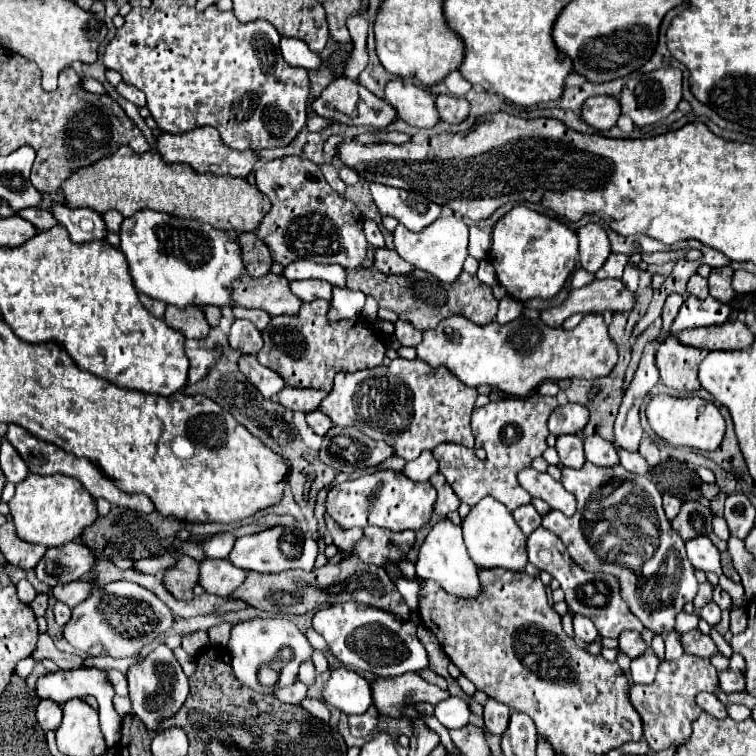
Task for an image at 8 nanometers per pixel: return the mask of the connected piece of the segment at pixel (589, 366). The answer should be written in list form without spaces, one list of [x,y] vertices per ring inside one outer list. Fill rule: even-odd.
[[[456,314],[442,320],[436,328],[424,330],[416,352],[432,368],[450,368],[466,386],[478,388],[488,384],[516,398],[530,396],[544,380],[608,376],[618,360],[616,346],[600,314],[586,314],[574,330],[564,330],[562,326],[550,328],[542,320],[530,318],[516,318],[508,324],[494,320],[478,326]]]

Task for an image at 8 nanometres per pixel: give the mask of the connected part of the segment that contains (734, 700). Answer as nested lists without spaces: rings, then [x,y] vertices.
[[[720,686],[714,688],[714,694],[718,696],[718,700],[722,700],[722,704],[746,704],[748,694],[746,692],[736,692],[736,694],[726,694]]]

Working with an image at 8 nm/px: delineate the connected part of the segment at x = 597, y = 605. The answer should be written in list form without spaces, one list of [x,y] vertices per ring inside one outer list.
[[[542,526],[536,528],[530,536],[528,536],[528,562],[534,564],[538,570],[546,570],[552,578],[556,578],[560,582],[560,588],[566,594],[566,604],[572,612],[576,614],[584,614],[588,618],[592,618],[596,630],[600,636],[604,638],[618,638],[622,630],[638,630],[642,632],[644,626],[642,622],[630,612],[628,604],[620,598],[620,586],[618,580],[610,574],[594,574],[594,572],[584,572],[580,566],[576,566],[564,544],[548,530],[544,530]]]

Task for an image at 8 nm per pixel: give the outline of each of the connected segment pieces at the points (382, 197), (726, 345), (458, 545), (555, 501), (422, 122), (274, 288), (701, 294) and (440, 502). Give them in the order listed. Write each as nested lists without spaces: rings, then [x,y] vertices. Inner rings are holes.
[[[370,184],[372,198],[382,216],[394,216],[412,232],[420,232],[440,216],[440,206],[418,192],[398,190],[384,184]]]
[[[726,320],[726,324],[712,328],[692,328],[690,332],[680,332],[678,340],[686,346],[706,348],[706,350],[744,350],[754,342],[754,334],[740,320]]]
[[[442,518],[430,528],[430,532],[424,538],[420,552],[418,552],[416,576],[426,578],[426,580],[434,580],[436,584],[440,584],[450,594],[458,594],[458,596],[464,596],[464,598],[478,596],[478,592],[480,592],[478,566],[472,562],[472,558],[466,552],[460,526],[452,524],[448,518]]]
[[[526,468],[518,474],[518,482],[532,498],[544,500],[550,508],[560,510],[564,516],[572,516],[576,512],[574,494],[566,492],[564,486],[552,480],[550,474],[540,474],[534,468]]]
[[[390,80],[384,100],[394,106],[398,118],[414,128],[432,128],[440,120],[432,96],[408,80]]]
[[[266,274],[262,278],[242,276],[234,282],[232,288],[234,306],[242,308],[260,308],[270,316],[278,314],[296,314],[300,308],[300,300],[290,292],[288,280],[284,276]]]
[[[694,274],[694,276],[688,280],[686,292],[688,292],[688,294],[694,294],[696,298],[706,298],[706,296],[708,296],[708,282],[706,282],[706,278]]]
[[[434,474],[434,476],[430,478],[430,484],[432,484],[432,486],[436,488],[436,492],[438,492],[438,498],[436,498],[436,504],[434,504],[434,512],[436,512],[438,516],[446,516],[448,512],[458,510],[460,500],[456,498],[454,490],[450,488],[450,484],[444,480],[442,474]]]

